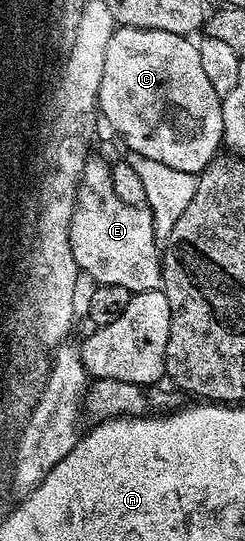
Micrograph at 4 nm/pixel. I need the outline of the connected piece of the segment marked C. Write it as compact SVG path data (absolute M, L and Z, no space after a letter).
M115 27L107 49L104 50L98 107L101 119L105 123L107 120L118 131L117 139L130 152L162 162L175 170L201 174L219 155L224 144L222 97L208 83L200 63L197 43L180 34L168 34L168 30Z

